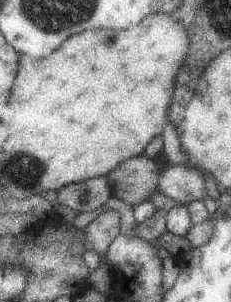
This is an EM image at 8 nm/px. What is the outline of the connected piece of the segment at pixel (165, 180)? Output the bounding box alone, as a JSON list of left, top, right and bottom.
[159,166,207,205]

